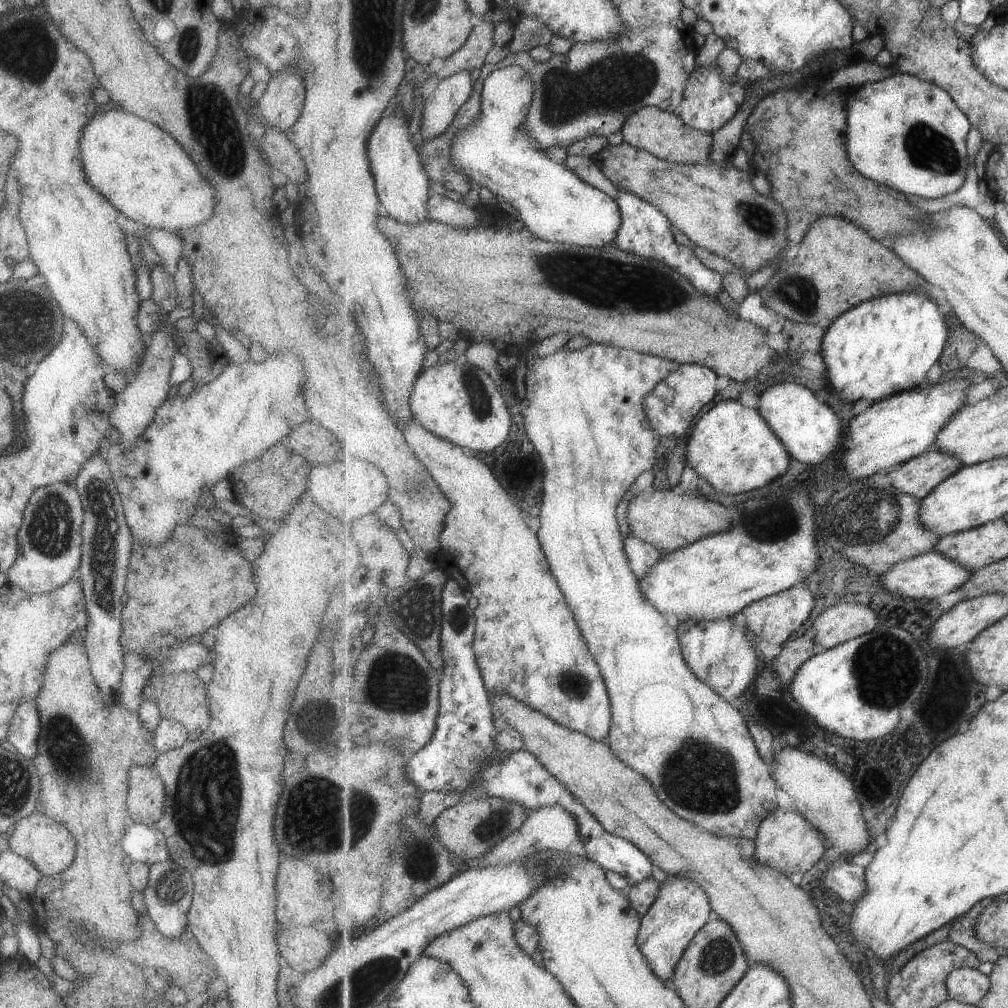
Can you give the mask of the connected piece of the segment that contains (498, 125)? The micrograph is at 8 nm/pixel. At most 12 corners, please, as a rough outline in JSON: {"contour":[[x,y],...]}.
{"contour":[[492,72],[451,164],[537,238],[614,244],[620,204],[523,130],[535,84]]}

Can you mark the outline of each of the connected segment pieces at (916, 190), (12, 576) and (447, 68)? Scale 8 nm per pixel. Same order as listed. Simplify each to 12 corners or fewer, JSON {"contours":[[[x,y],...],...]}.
{"contours":[[[917,76],[847,101],[857,170],[907,195],[957,192],[972,124]],[[74,483],[33,490],[8,584],[53,592],[80,563]],[[484,19],[464,47],[446,59],[440,83],[459,72],[481,70],[495,44],[496,24]]]}

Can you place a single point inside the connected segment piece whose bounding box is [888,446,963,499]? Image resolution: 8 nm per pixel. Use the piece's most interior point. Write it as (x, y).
(921, 475)

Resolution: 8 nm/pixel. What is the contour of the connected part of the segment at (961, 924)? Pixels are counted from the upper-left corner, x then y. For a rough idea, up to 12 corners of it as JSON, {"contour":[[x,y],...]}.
{"contour":[[999,901],[977,902],[967,914],[953,920],[947,938],[967,946],[983,962],[983,940],[977,920],[987,906]]}

